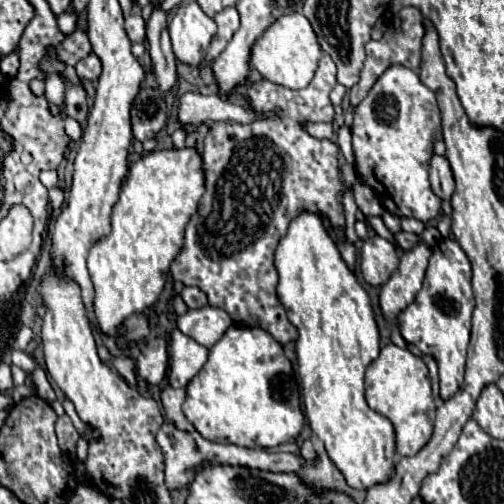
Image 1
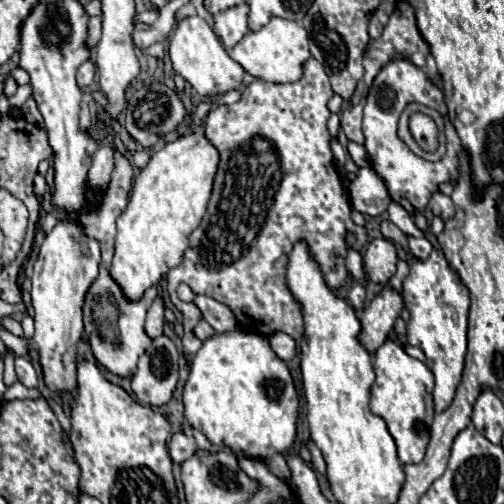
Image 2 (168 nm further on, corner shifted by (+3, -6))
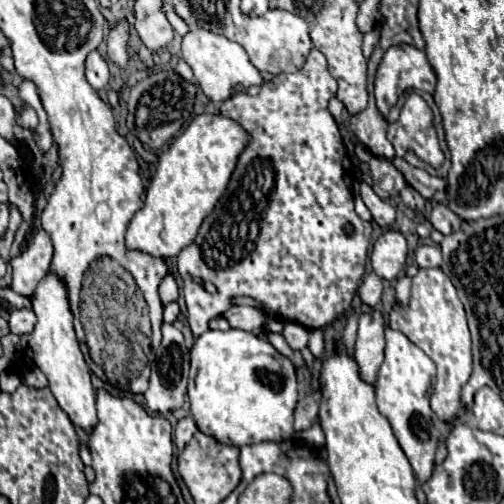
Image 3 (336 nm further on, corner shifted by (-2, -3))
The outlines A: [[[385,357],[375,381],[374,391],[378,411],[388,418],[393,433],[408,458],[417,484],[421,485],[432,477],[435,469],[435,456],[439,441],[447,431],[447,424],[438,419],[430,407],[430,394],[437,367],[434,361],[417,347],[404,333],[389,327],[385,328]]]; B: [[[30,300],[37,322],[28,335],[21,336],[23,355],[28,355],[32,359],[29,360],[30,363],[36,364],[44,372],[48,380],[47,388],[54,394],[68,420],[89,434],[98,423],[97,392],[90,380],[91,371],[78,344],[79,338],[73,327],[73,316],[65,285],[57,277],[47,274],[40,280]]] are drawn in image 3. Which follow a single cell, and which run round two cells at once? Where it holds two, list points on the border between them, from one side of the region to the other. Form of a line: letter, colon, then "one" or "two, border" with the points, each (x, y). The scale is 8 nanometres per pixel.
A: one
B: one

